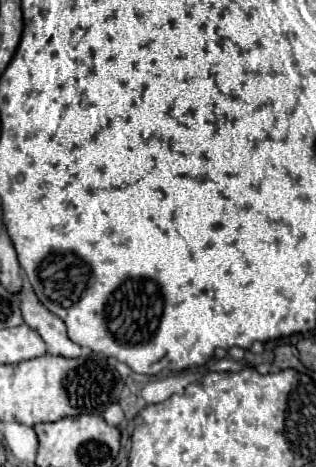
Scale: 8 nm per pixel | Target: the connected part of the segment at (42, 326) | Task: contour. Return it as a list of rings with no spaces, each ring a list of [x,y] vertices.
[[[23,289],[19,295],[19,301],[21,301],[21,311],[23,311],[23,319],[29,327],[33,327],[45,341],[47,345],[47,353],[49,355],[61,355],[61,357],[79,357],[83,353],[81,345],[73,343],[69,337],[67,337],[67,331],[65,331],[65,323],[53,315],[51,311],[47,311],[39,301],[37,297],[33,297],[31,291]]]

